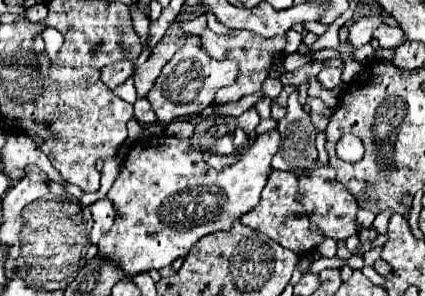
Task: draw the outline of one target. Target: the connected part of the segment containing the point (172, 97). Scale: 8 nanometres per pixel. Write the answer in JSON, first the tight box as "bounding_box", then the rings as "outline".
{"bounding_box":[148,33,238,125],"outline":[[[186,33],[186,43],[176,51],[172,61],[162,69],[162,75],[156,79],[156,85],[148,93],[148,101],[152,105],[152,111],[156,113],[158,121],[162,125],[174,121],[176,117],[184,115],[196,115],[202,109],[206,109],[220,87],[232,85],[238,77],[238,63],[236,61],[218,61],[206,55],[202,51],[202,43],[198,35]]]}

